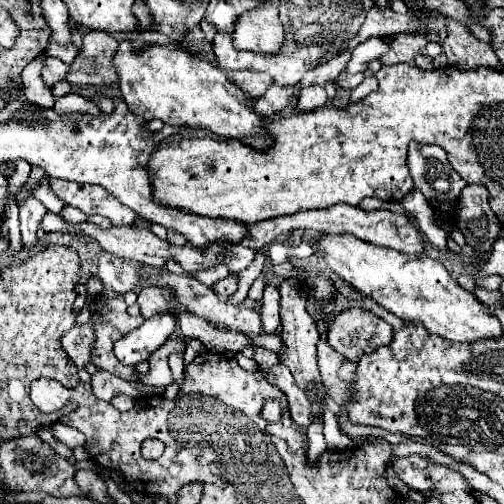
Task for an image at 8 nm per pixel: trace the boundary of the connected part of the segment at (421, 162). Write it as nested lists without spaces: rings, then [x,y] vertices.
[[[411,143],[409,145],[409,171],[411,171],[411,177],[415,181],[415,189],[419,189],[427,201],[437,209],[441,207],[441,203],[445,201],[453,201],[457,203],[459,195],[461,195],[461,189],[467,185],[459,173],[451,167],[451,163],[447,161],[447,153],[441,149],[441,147],[435,147],[435,145],[425,145],[421,147],[419,143]]]

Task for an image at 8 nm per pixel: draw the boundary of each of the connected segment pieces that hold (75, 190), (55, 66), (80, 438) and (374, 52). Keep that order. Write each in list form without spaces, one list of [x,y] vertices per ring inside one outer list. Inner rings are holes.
[[[51,179],[51,187],[67,205],[81,209],[85,215],[103,215],[117,227],[129,227],[137,219],[137,215],[133,215],[129,207],[117,203],[117,199],[103,187],[89,187],[63,179]]]
[[[47,57],[43,61],[43,69],[41,69],[41,79],[45,85],[55,85],[57,81],[61,81],[69,71],[69,65],[65,65],[63,61],[59,61],[57,57]]]
[[[57,423],[53,427],[53,435],[57,439],[61,439],[69,449],[75,449],[79,445],[85,445],[85,435],[81,435],[81,431],[77,431],[73,427],[67,427],[67,425],[61,425],[61,423]]]
[[[373,37],[373,39],[357,45],[353,49],[353,55],[351,55],[351,61],[347,63],[345,73],[349,73],[349,67],[355,67],[355,73],[365,71],[367,63],[377,59],[379,55],[383,55],[389,49],[389,45],[391,45],[391,39],[379,39],[379,37]]]

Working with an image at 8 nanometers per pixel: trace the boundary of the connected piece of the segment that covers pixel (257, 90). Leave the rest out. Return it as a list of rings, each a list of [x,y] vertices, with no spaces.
[[[227,71],[227,75],[235,83],[241,83],[241,87],[245,87],[245,93],[251,95],[251,97],[261,97],[273,85],[273,77],[265,75],[265,73],[255,73],[255,71]]]

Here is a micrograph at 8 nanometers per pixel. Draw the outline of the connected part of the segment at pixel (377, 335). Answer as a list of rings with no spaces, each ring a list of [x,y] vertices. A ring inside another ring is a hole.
[[[349,309],[333,315],[325,325],[331,347],[353,363],[361,355],[367,355],[393,339],[393,327],[363,309]]]

